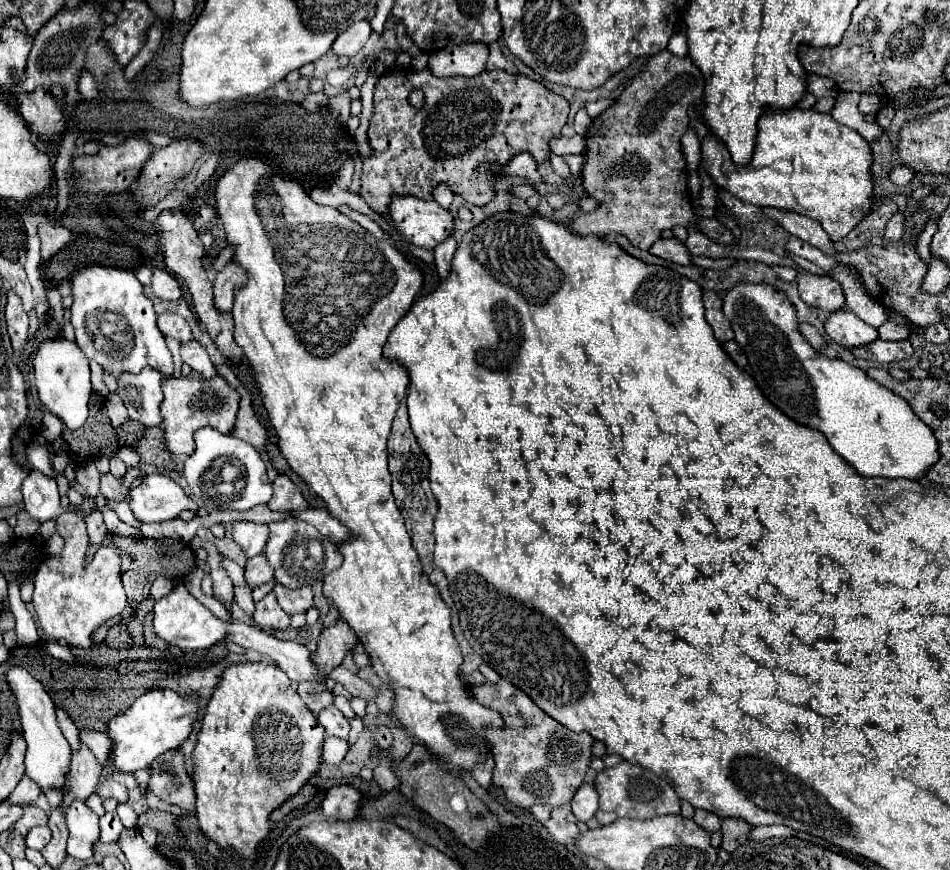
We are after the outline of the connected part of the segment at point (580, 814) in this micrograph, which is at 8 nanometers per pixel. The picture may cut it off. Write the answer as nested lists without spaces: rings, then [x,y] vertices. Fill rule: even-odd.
[[[584,784],[578,788],[576,796],[570,800],[570,806],[572,806],[572,814],[580,822],[588,822],[590,818],[594,818],[598,810],[598,792],[594,790],[592,784]]]

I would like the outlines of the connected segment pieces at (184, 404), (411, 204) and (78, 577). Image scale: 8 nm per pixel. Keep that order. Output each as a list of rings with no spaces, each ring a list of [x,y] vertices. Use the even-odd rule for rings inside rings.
[[[196,372],[180,378],[166,378],[162,416],[168,452],[172,456],[190,456],[196,450],[194,432],[204,426],[212,426],[222,434],[230,434],[236,422],[238,408],[240,408],[240,394],[222,376],[214,376],[210,382],[200,380]]]
[[[396,196],[390,204],[390,226],[420,248],[434,250],[454,234],[454,218],[436,202]]]
[[[64,512],[58,516],[56,528],[66,544],[60,556],[46,558],[38,566],[32,604],[48,638],[66,640],[68,646],[74,648],[90,648],[92,632],[126,608],[120,554],[110,552],[106,562],[92,560],[90,564],[84,564],[84,518],[72,512]]]

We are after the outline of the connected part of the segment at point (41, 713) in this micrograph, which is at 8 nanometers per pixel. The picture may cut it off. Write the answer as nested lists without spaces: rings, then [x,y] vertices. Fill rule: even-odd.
[[[16,666],[10,668],[8,672],[8,684],[18,700],[20,706],[20,720],[22,720],[22,730],[24,730],[24,740],[28,744],[26,750],[26,776],[32,778],[42,792],[46,790],[60,790],[68,786],[68,764],[70,764],[70,744],[64,738],[58,722],[56,722],[56,708],[54,702],[50,700],[48,692],[42,688],[42,684],[32,678],[24,668]]]

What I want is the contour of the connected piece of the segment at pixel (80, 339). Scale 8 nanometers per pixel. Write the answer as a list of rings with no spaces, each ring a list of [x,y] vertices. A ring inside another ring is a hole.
[[[86,266],[72,278],[72,296],[74,302],[70,306],[70,314],[72,314],[72,326],[76,330],[76,344],[90,360],[98,362],[106,374],[118,378],[124,372],[128,374],[142,372],[142,368],[146,366],[166,374],[174,372],[172,354],[166,346],[162,332],[156,326],[156,312],[152,300],[146,296],[144,286],[140,288],[140,282],[136,280],[134,272],[104,266]]]

